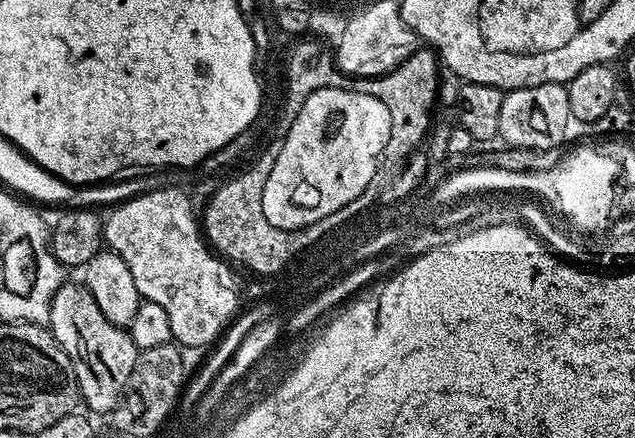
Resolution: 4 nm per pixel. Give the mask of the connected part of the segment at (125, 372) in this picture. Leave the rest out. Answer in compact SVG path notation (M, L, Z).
M72 280L66 281L55 292L47 328L52 332L53 339L61 345L63 352L67 352L75 368L77 386L81 390L80 401L84 405L86 402L94 410L94 415L105 414L108 410L116 411L139 353L130 331L126 327L111 324L111 320L107 320L103 312L99 312L95 296L91 296L84 284L77 283L76 286Z

